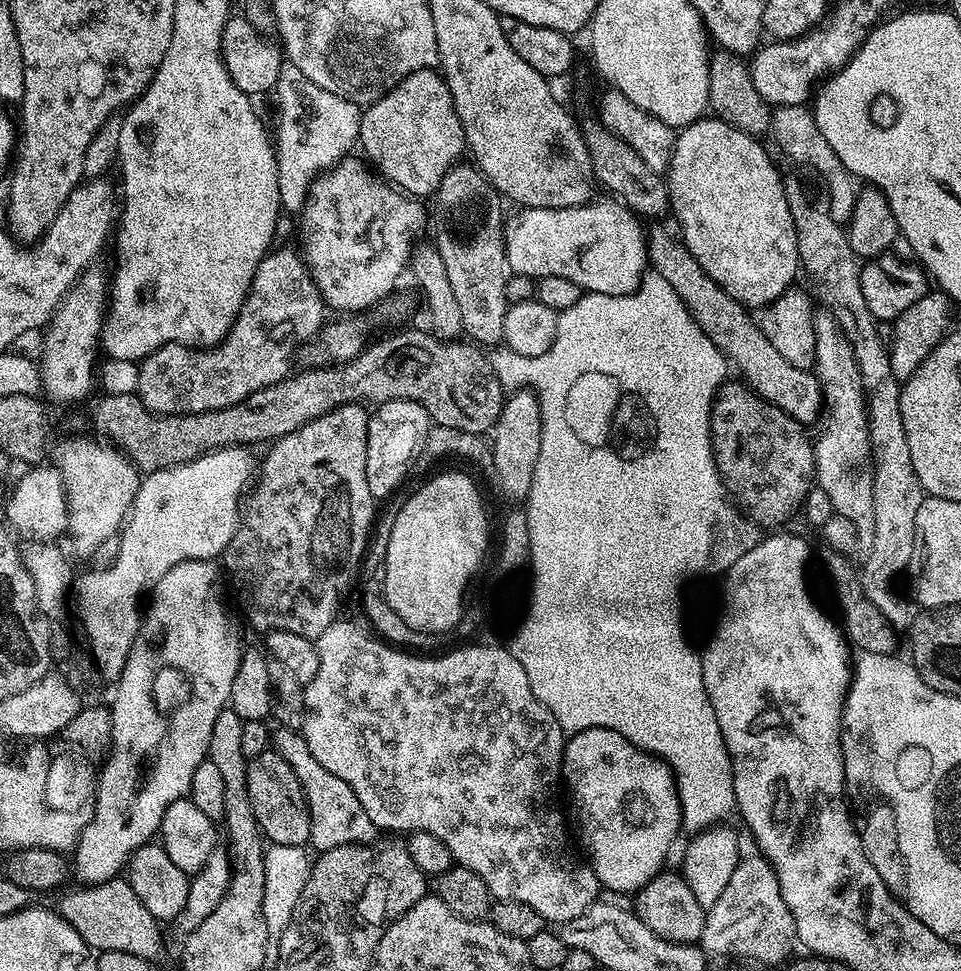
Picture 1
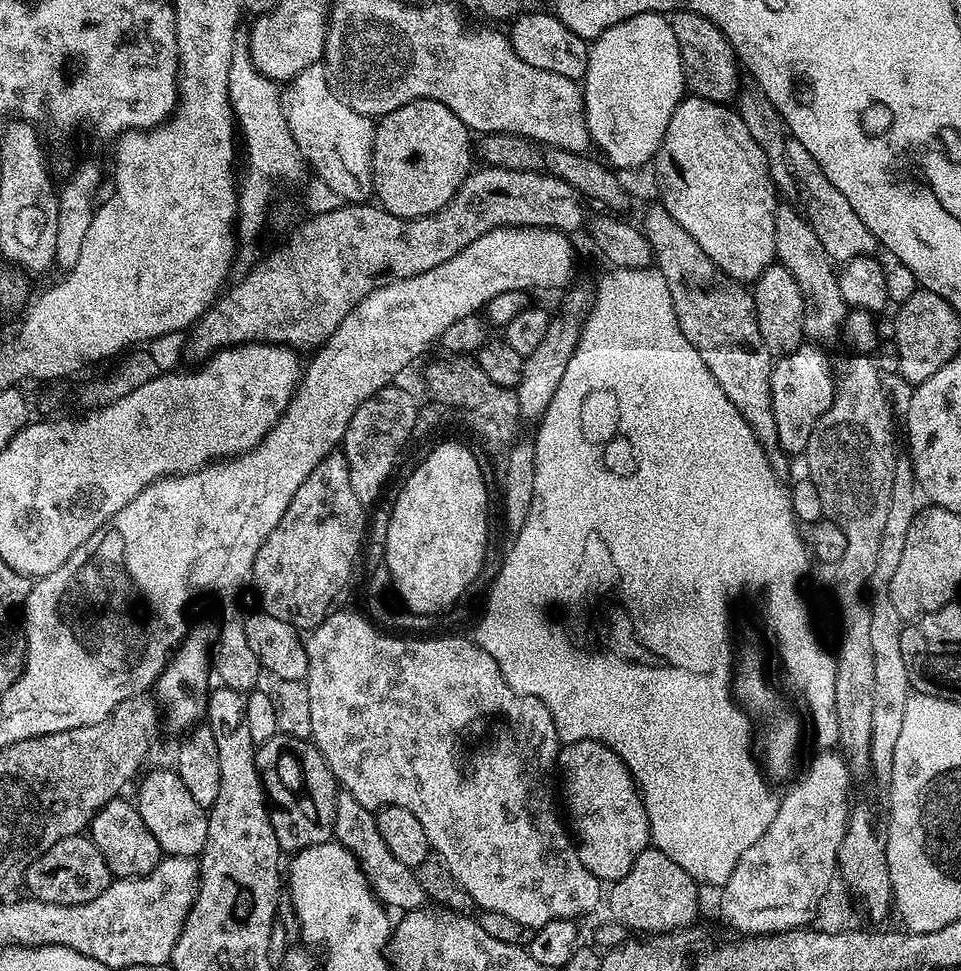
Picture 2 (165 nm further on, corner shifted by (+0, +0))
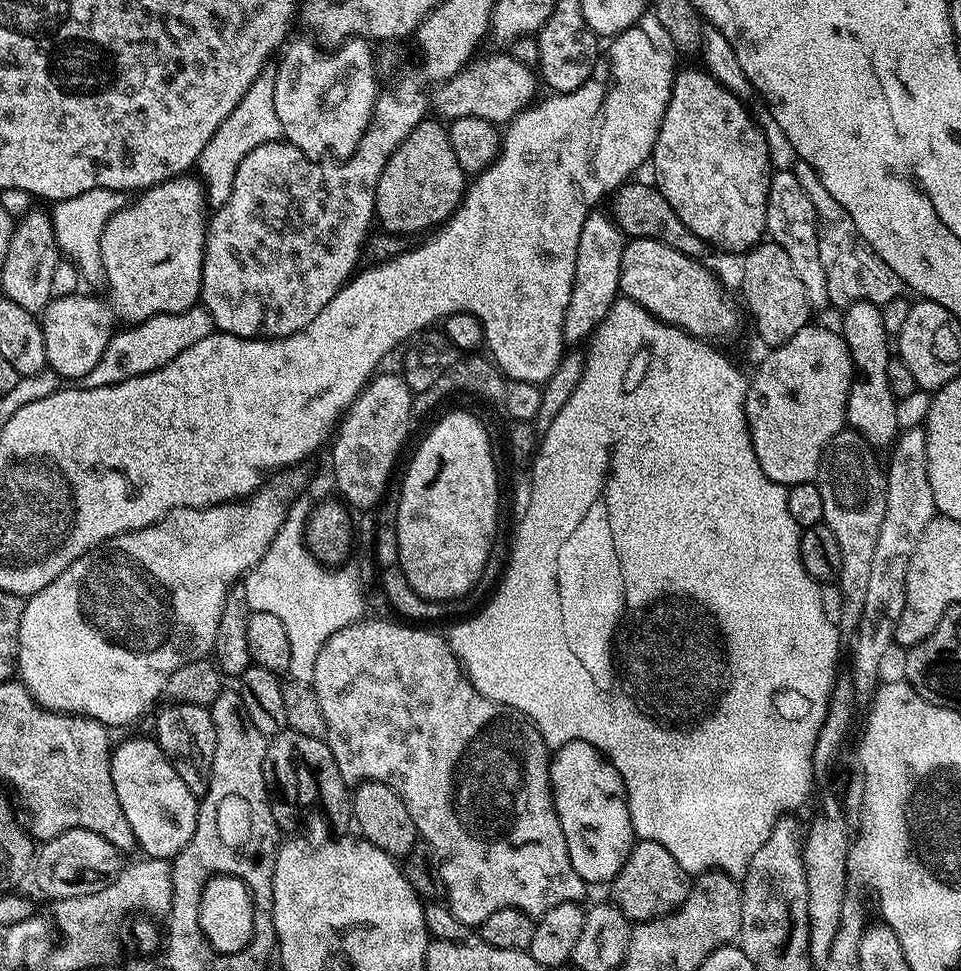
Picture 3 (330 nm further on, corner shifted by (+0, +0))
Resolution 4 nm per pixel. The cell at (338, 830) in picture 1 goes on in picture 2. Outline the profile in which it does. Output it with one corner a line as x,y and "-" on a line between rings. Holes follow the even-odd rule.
341,791
336,800
336,822
333,828
335,841
354,853
360,862
360,868
377,895
380,903
398,909
398,912
412,911
427,903
427,896
419,885
415,869
402,864
387,849
386,842
378,834
375,813
358,802
351,794

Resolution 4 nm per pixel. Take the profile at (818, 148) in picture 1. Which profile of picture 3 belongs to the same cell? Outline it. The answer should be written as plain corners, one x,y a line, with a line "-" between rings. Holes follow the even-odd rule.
797,159
795,161
794,171
798,182
802,182
802,190
806,190
810,202
814,202
816,218
820,225
818,230
818,255
822,258
822,270
826,270
826,294
828,303
834,309
843,310
859,300
869,300
870,303
877,306
883,306
890,302
895,296
901,295
902,285
898,274
882,262
878,253
870,247
860,236
860,231
854,226
850,214
822,186
822,178
806,163
805,160

